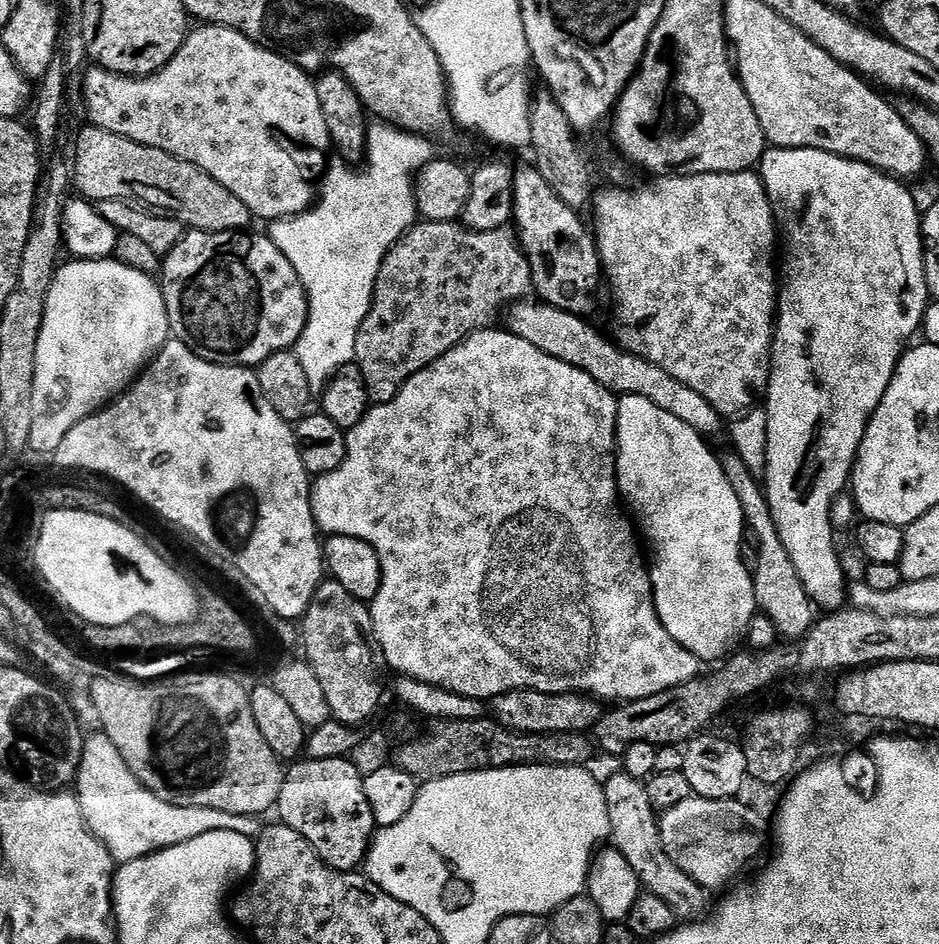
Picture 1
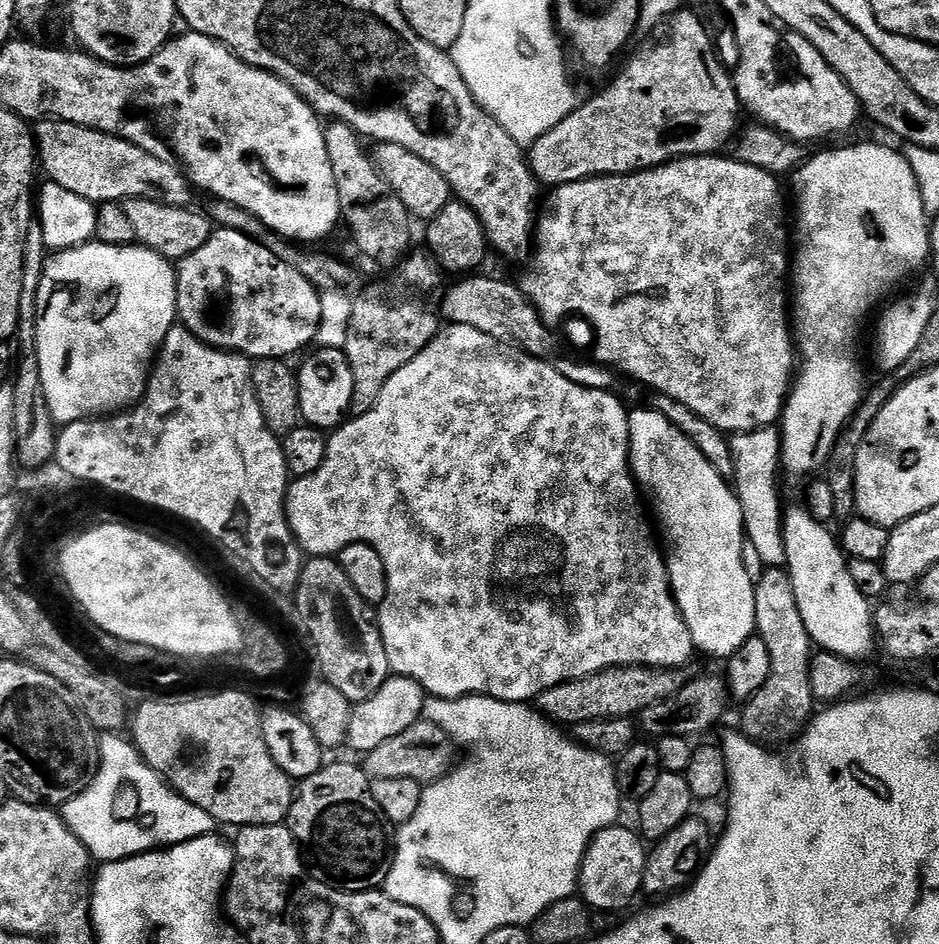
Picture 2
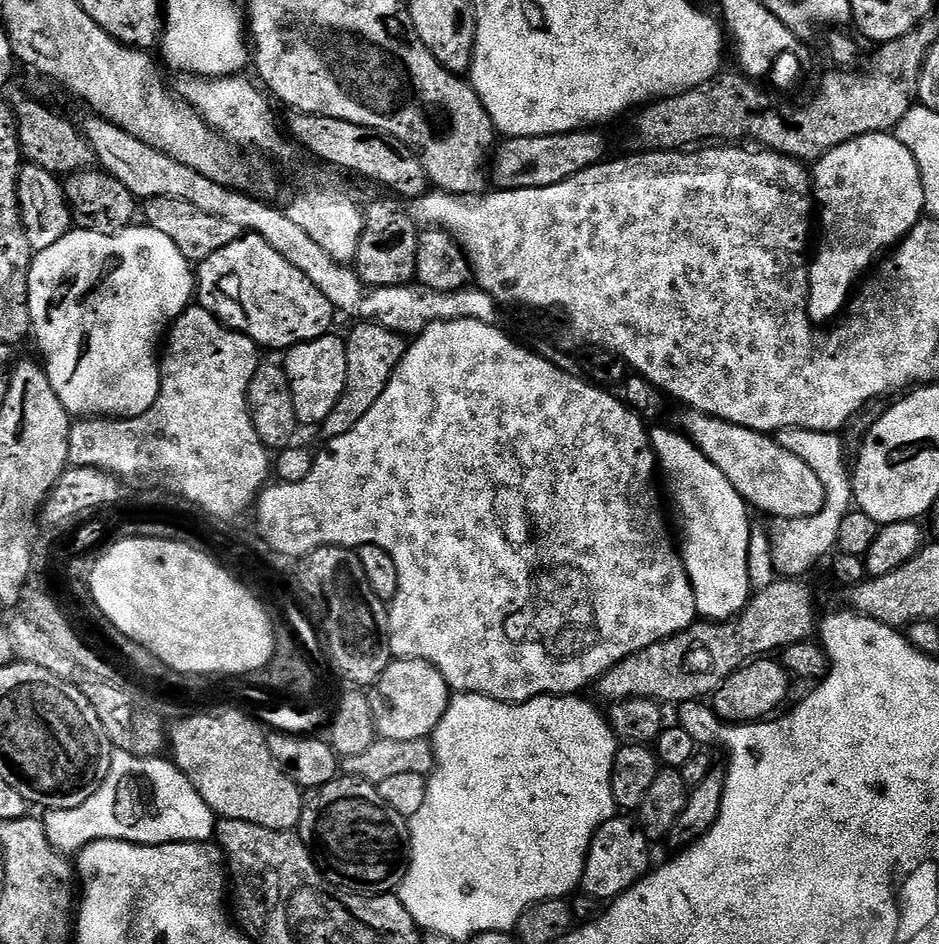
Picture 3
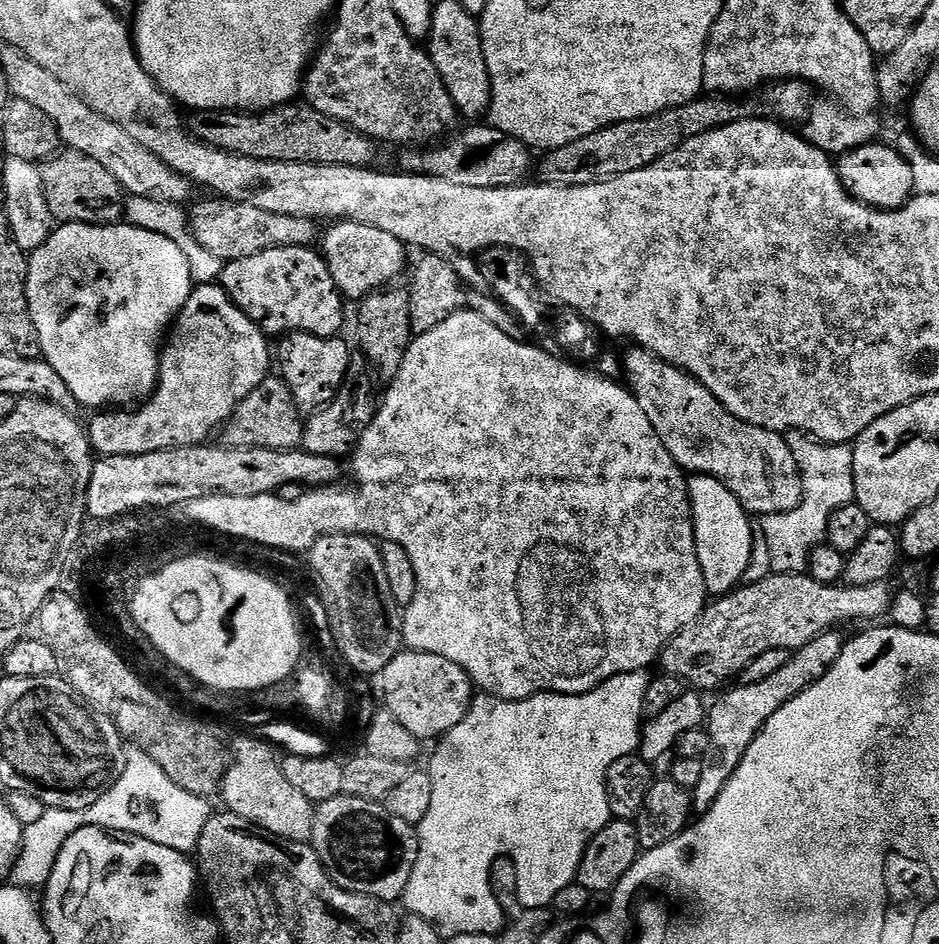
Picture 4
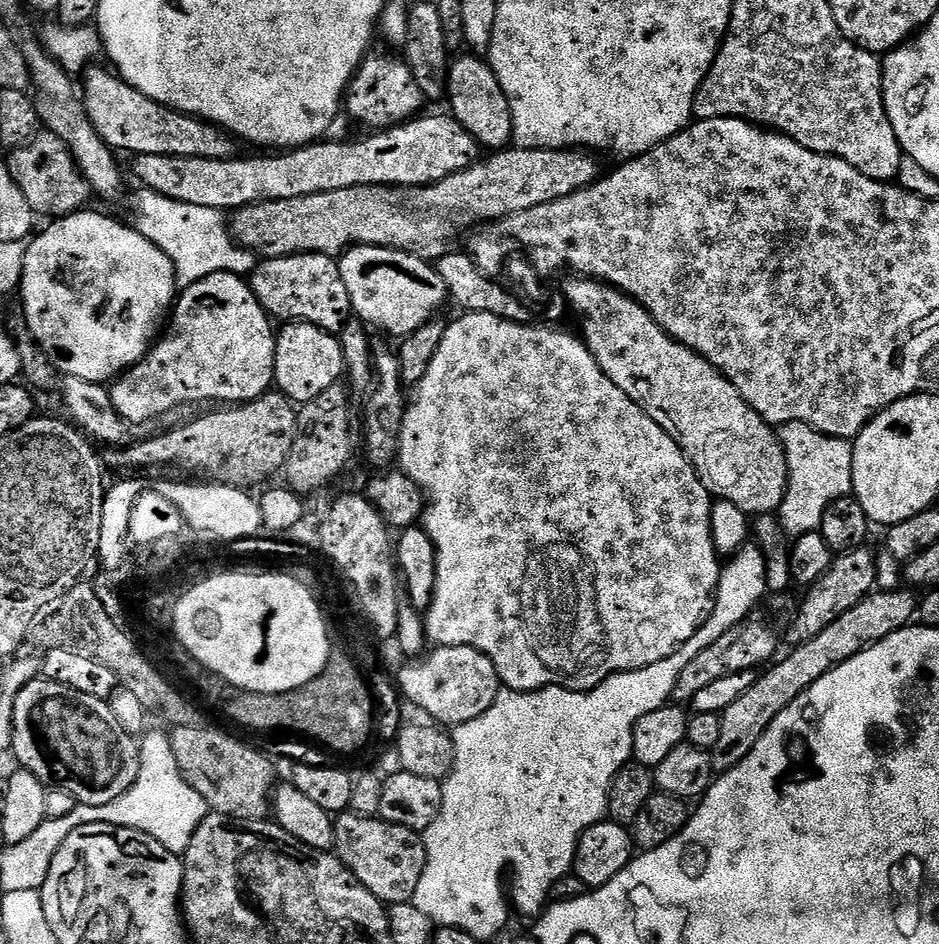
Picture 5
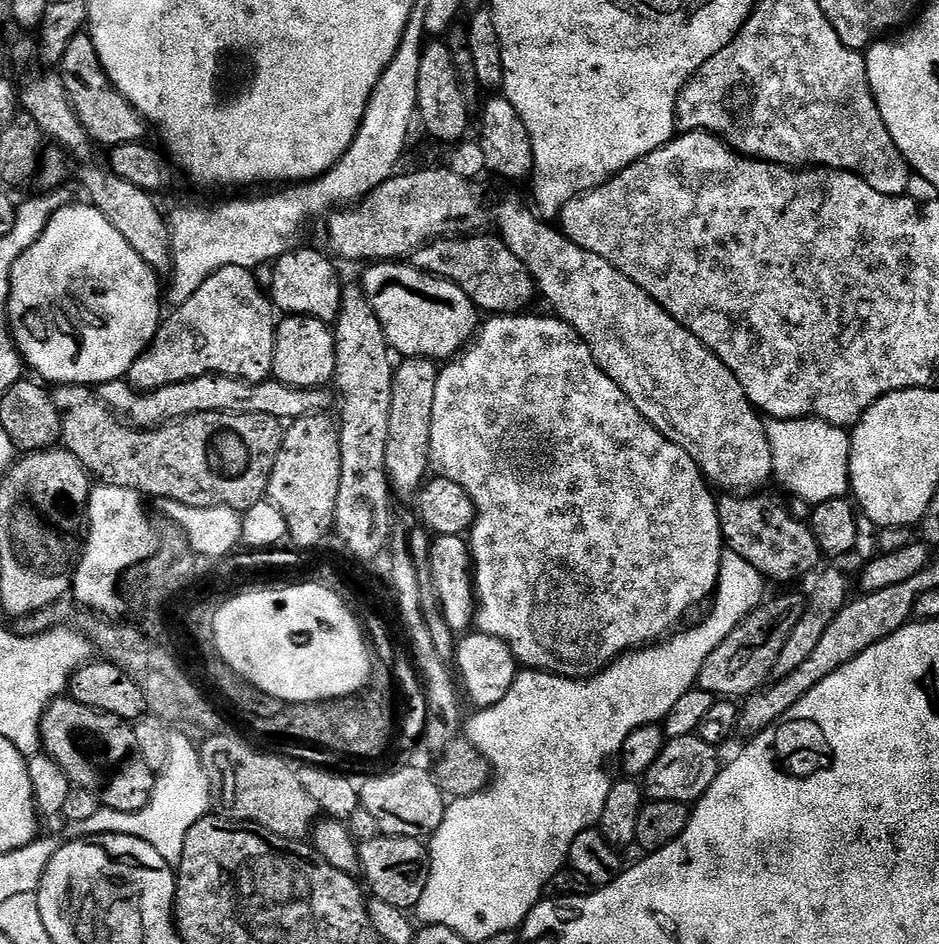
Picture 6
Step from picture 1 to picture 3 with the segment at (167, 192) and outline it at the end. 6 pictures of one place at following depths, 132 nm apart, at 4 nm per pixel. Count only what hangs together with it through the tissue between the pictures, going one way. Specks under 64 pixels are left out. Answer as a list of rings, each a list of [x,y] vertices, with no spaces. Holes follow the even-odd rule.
[[[24,100],[14,108],[16,114],[16,133],[20,139],[23,159],[30,164],[37,164],[42,170],[52,173],[57,178],[67,178],[74,172],[91,169],[94,164],[92,148],[88,145],[83,131],[76,128],[64,116],[51,112],[44,104],[36,100]]]

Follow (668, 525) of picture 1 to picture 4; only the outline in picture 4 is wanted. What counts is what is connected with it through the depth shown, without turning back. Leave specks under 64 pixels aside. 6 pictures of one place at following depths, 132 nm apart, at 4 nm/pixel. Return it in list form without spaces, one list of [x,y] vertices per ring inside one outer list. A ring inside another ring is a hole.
[[[693,475],[688,482],[692,502],[692,521],[698,546],[698,562],[706,578],[706,586],[713,597],[719,598],[741,587],[746,566],[752,553],[752,525],[750,513],[738,502],[722,482],[712,476]]]

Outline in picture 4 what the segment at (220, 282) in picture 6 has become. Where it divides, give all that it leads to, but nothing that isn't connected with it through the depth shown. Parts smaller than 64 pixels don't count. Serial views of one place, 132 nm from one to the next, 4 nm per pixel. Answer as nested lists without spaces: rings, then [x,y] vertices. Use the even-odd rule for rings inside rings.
[[[216,282],[198,284],[193,287],[186,306],[166,336],[160,354],[160,377],[156,389],[147,400],[131,410],[100,410],[95,413],[92,425],[87,425],[88,442],[97,457],[125,456],[126,454],[150,454],[163,448],[185,448],[191,444],[202,444],[212,431],[228,423],[232,412],[270,374],[268,363],[274,356],[268,353],[269,337],[226,294]]]

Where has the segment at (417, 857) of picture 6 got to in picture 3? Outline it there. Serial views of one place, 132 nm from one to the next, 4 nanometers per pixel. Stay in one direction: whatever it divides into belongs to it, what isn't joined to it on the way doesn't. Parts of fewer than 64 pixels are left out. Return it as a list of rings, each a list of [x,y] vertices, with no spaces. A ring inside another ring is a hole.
[[[341,775],[339,778],[331,780],[326,786],[315,789],[315,791],[305,799],[298,835],[300,839],[307,844],[308,851],[312,853],[317,868],[323,872],[325,878],[336,888],[341,888],[344,892],[351,892],[353,896],[387,896],[395,893],[397,889],[399,889],[400,883],[404,881],[404,876],[408,873],[408,863],[412,860],[410,832],[408,830],[408,820],[406,817],[402,814],[398,814],[398,810],[390,810],[390,806],[386,806],[386,802],[382,802],[382,794],[377,785],[368,784],[365,780],[358,780],[354,776]]]

